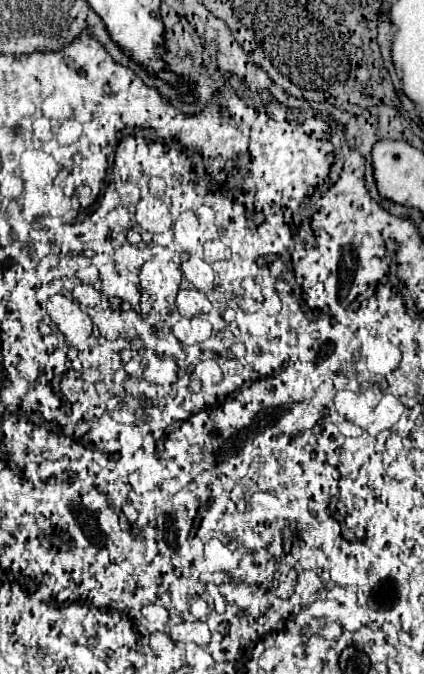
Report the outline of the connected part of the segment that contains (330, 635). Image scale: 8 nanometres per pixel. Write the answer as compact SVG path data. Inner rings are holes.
M330 619L329 622L322 626L319 630L319 635L328 638L328 639L333 639L336 640L338 639L342 634L342 628L340 623L338 622L337 619Z

